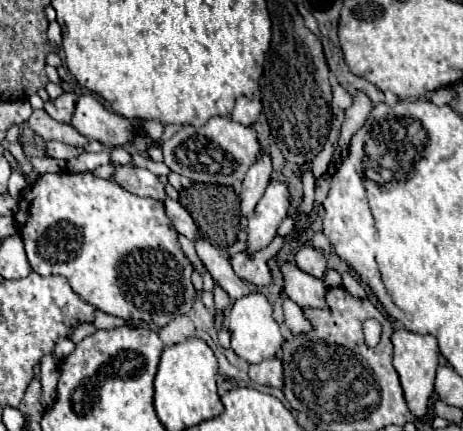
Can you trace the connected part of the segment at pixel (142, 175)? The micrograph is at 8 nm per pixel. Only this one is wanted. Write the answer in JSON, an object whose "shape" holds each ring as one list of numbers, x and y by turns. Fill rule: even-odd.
{"shape":[[115,165,115,173,111,181,115,181,125,191,139,197,153,197,153,199,165,197,165,189,159,183,157,175,135,165]]}

